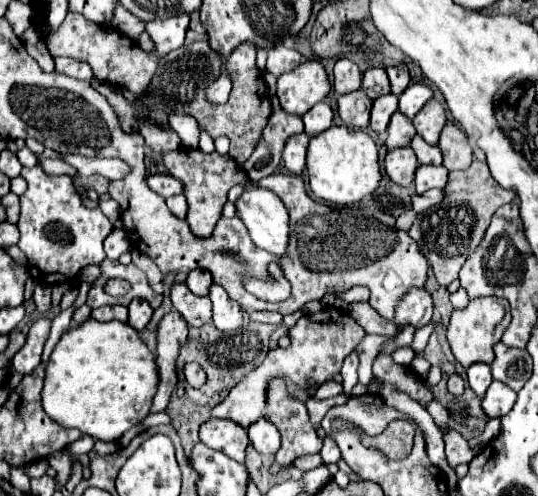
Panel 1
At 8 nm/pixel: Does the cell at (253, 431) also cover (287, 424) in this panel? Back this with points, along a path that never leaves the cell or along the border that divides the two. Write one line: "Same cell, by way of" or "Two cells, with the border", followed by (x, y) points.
Two cells, with the border (264, 418), (275, 425), (281, 434), (281, 448), (278, 448), (277, 454), (274, 455)

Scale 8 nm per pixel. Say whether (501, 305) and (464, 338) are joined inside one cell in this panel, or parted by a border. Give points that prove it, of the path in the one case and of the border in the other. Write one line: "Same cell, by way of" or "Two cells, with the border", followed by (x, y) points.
Same cell, by way of (482, 327)

